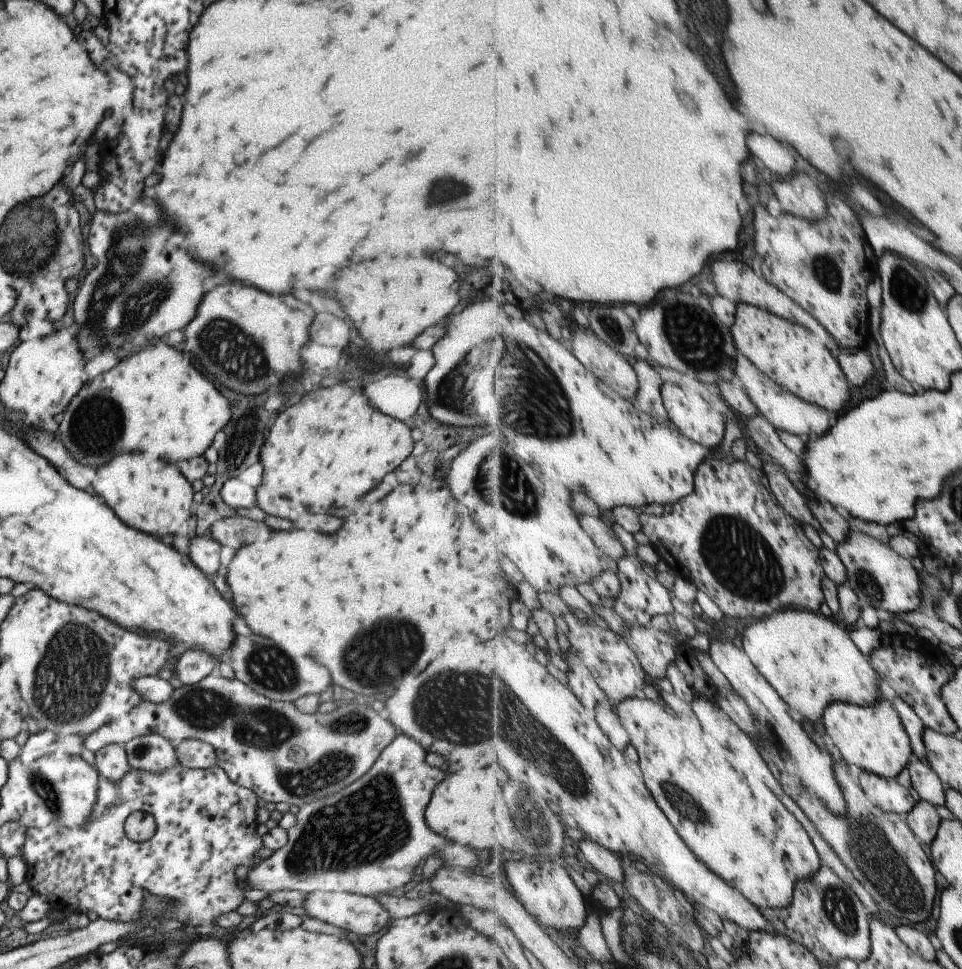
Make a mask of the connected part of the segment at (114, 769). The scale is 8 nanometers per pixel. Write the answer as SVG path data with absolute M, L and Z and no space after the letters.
M119 743L103 745L94 752L95 770L107 780L117 782L123 773L130 768L126 752Z

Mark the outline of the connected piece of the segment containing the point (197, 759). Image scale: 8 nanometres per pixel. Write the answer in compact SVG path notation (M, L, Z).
M184 739L174 748L177 762L188 769L204 769L216 764L210 744L197 739Z

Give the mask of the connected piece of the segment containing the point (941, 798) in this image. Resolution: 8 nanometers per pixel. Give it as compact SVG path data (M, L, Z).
M913 755L908 766L912 786L919 792L920 798L929 800L934 805L944 805L946 791L940 776L927 760Z

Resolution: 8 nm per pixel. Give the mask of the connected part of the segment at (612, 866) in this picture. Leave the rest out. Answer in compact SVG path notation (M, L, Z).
M582 837L578 843L586 860L604 879L615 883L618 887L625 884L626 872L623 860L619 860L617 854L589 838Z

